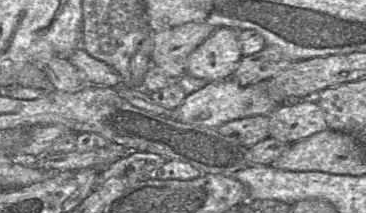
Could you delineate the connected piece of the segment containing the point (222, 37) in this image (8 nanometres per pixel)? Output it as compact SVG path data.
M219 28L188 57L186 74L217 82L232 77L242 59L238 32Z

